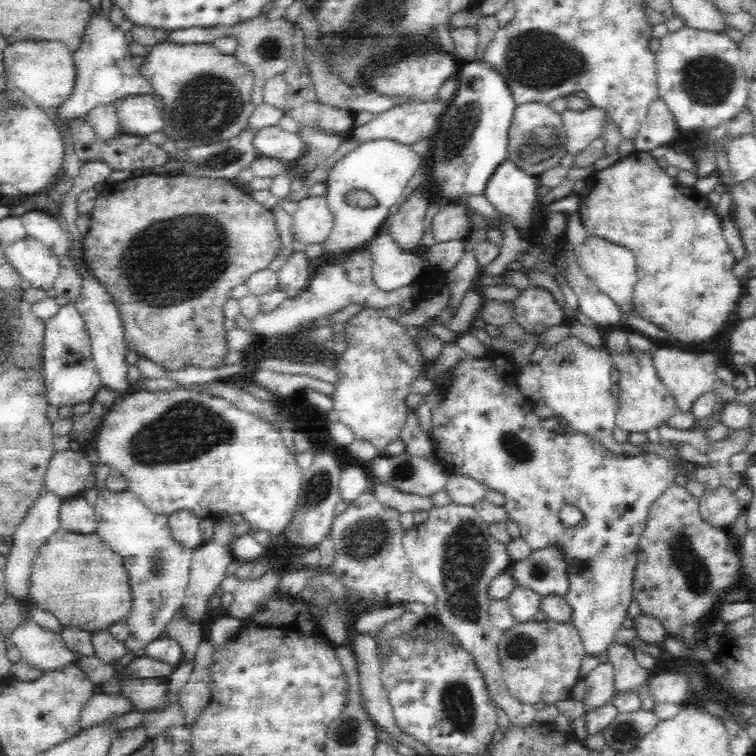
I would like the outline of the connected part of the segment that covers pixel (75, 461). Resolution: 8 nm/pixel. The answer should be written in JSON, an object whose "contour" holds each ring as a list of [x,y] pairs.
{"contour":[[[76,447],[55,452],[49,461],[44,489],[62,498],[79,496],[85,490],[85,482],[92,474],[90,460]]]}

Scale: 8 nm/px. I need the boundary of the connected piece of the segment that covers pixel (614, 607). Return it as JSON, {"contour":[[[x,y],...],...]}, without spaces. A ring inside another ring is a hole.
{"contour":[[[495,353],[493,355],[489,355],[487,357],[483,358],[470,358],[470,360],[460,360],[456,366],[452,367],[449,369],[450,372],[450,384],[448,384],[447,387],[442,389],[442,401],[438,402],[438,404],[435,407],[431,407],[431,418],[433,422],[433,427],[432,427],[432,434],[431,434],[431,441],[432,441],[432,447],[434,448],[433,450],[433,455],[432,457],[436,460],[439,460],[444,464],[444,467],[454,473],[454,474],[461,474],[461,475],[466,475],[469,476],[470,478],[476,479],[478,482],[481,482],[486,488],[490,490],[495,490],[496,492],[501,492],[505,496],[505,504],[504,507],[507,510],[509,518],[514,520],[514,522],[517,522],[519,526],[519,531],[521,532],[521,537],[530,545],[530,548],[532,550],[538,550],[539,548],[544,548],[547,547],[548,545],[560,545],[562,547],[562,551],[564,551],[564,557],[566,557],[566,561],[569,562],[569,564],[566,566],[566,572],[568,576],[568,593],[565,595],[565,600],[570,604],[571,606],[571,623],[578,629],[580,638],[582,639],[582,644],[583,644],[583,649],[586,651],[587,655],[590,656],[598,656],[598,654],[602,654],[604,650],[607,650],[608,645],[611,642],[614,642],[614,635],[616,631],[622,627],[622,622],[624,622],[624,617],[627,614],[628,606],[630,605],[630,602],[632,602],[633,599],[633,586],[632,586],[632,579],[634,576],[634,567],[636,566],[637,563],[637,548],[638,548],[638,541],[639,538],[641,537],[642,531],[644,530],[644,527],[646,526],[646,521],[647,521],[647,516],[648,516],[648,511],[650,508],[651,503],[654,502],[654,499],[657,499],[659,495],[662,494],[663,490],[666,490],[667,487],[669,487],[671,484],[674,484],[674,480],[676,478],[677,474],[680,474],[680,472],[684,473],[685,476],[690,475],[694,478],[692,474],[689,474],[686,470],[681,471],[683,467],[680,464],[676,463],[677,465],[675,466],[674,462],[668,461],[667,459],[661,458],[660,456],[650,452],[647,454],[640,454],[640,456],[623,456],[623,455],[618,455],[618,454],[612,454],[611,451],[608,451],[601,442],[598,442],[598,440],[594,440],[591,436],[588,436],[587,434],[582,434],[576,431],[567,431],[564,434],[556,434],[556,432],[551,431],[551,430],[546,430],[545,428],[541,427],[541,419],[532,411],[533,407],[535,406],[535,402],[533,402],[530,398],[524,397],[521,394],[521,391],[518,389],[517,386],[517,377],[519,374],[519,368],[514,364],[513,361],[510,360],[507,354],[499,354]],[[565,504],[572,504],[574,506],[577,506],[582,514],[583,518],[578,524],[575,526],[566,528],[562,525],[562,522],[558,518],[558,513],[560,512],[560,509],[565,505]]]}

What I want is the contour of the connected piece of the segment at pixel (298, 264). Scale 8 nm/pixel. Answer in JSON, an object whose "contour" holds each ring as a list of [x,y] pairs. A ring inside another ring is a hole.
{"contour":[[[293,252],[285,258],[277,272],[278,288],[288,297],[295,297],[304,292],[312,276],[308,266],[310,266],[310,260],[304,252]]]}

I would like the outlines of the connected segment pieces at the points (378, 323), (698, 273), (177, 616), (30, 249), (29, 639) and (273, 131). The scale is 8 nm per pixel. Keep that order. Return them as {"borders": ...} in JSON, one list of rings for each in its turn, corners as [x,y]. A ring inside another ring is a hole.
{"borders":[[[[366,306],[352,317],[348,324],[345,324],[344,333],[347,350],[342,356],[333,359],[337,370],[342,374],[340,382],[334,385],[336,391],[331,397],[333,409],[339,416],[338,420],[350,427],[356,439],[371,442],[379,454],[385,455],[386,446],[398,438],[405,423],[406,413],[410,410],[404,403],[405,398],[412,392],[410,384],[416,378],[424,377],[427,360],[422,357],[417,340],[409,338],[400,323],[387,318],[381,310],[372,307]]],[[[632,151],[629,155],[620,158],[611,166],[594,170],[585,179],[585,186],[580,195],[579,213],[581,222],[588,235],[598,235],[600,238],[605,238],[610,242],[618,243],[620,246],[625,246],[634,253],[636,261],[637,282],[633,288],[633,300],[631,307],[635,309],[638,314],[647,322],[652,322],[658,326],[662,331],[670,334],[672,339],[676,339],[682,343],[701,343],[708,340],[710,337],[721,330],[724,322],[729,320],[729,315],[737,310],[738,300],[742,298],[742,278],[738,279],[734,275],[732,268],[737,263],[736,258],[730,251],[730,246],[724,234],[722,233],[722,226],[720,225],[721,217],[715,211],[714,204],[711,203],[707,197],[700,194],[694,186],[687,187],[680,184],[674,177],[670,177],[665,170],[663,170],[656,159],[650,154],[650,151]]],[[[183,609],[176,610],[172,622],[168,626],[175,626],[174,628],[165,628],[168,636],[180,643],[182,647],[182,662],[194,661],[195,654],[198,652],[198,645],[203,639],[202,627],[196,622],[192,622],[183,613]]],[[[27,236],[6,245],[2,251],[9,265],[32,287],[46,291],[53,287],[60,264],[58,257],[42,242]]],[[[24,620],[10,636],[22,660],[45,671],[62,668],[74,662],[76,653],[70,650],[62,635],[44,630],[32,620]]],[[[278,125],[260,128],[256,145],[261,156],[278,158],[285,162],[296,160],[306,150],[306,145],[298,133],[285,131]]]]}

